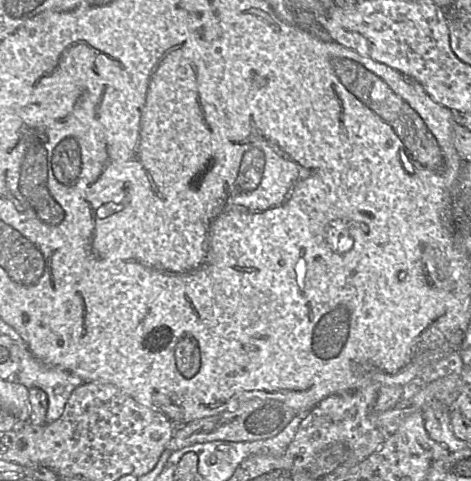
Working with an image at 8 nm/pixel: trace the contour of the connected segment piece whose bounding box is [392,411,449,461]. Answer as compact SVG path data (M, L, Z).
M421 411L410 414L394 434L395 449L406 454L439 460L449 454L446 447L432 440L424 426Z

